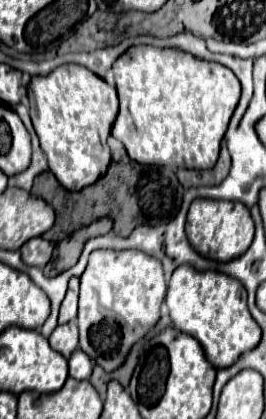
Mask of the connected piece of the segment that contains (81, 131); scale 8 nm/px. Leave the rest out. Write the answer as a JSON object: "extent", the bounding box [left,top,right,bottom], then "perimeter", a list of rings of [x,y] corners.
{"extent":[28,65,118,191],"perimeter":[[[60,65],[50,75],[44,77],[32,77],[28,85],[28,99],[30,99],[30,117],[34,131],[40,139],[40,147],[48,159],[48,169],[56,175],[62,187],[68,191],[80,191],[94,181],[98,181],[108,165],[110,165],[110,149],[108,149],[108,135],[112,129],[112,123],[118,113],[118,95],[112,85],[102,81],[98,75],[88,71],[82,65]]]}

